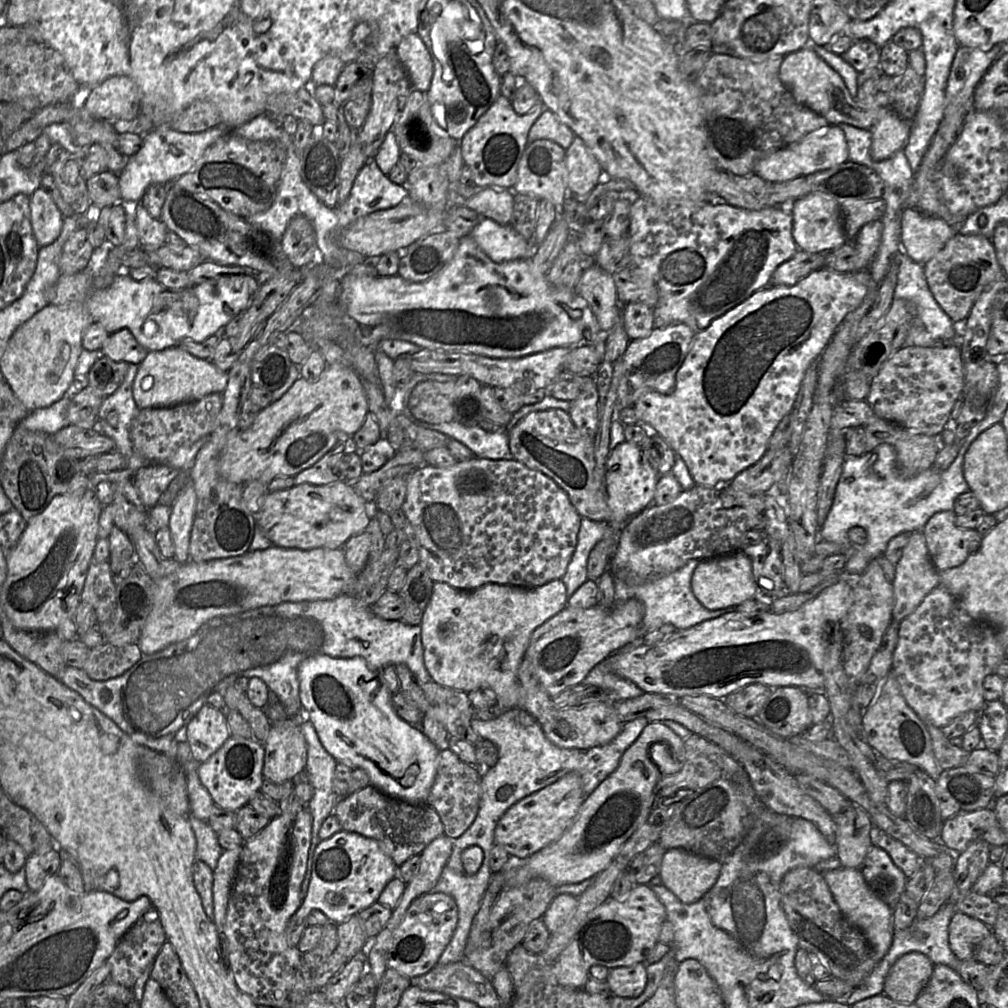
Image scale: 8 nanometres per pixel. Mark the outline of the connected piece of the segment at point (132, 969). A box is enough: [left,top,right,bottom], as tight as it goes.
[106,907,166,988]

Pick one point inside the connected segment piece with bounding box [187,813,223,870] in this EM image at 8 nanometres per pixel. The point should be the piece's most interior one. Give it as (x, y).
(208, 849)

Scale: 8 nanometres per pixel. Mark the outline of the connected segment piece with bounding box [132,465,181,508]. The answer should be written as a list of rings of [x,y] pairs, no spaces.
[[[166,465],[140,468],[133,475],[132,480],[145,507],[156,506],[161,495],[180,472],[180,469],[173,469]]]

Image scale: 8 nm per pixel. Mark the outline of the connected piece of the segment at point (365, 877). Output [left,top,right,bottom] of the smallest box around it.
[286,830,398,945]

